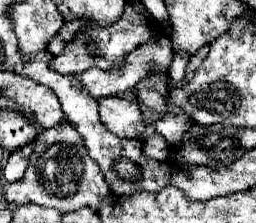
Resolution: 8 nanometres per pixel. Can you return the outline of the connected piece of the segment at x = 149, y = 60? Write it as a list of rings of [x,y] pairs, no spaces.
[[[158,33],[154,35],[150,41],[146,41],[146,45],[140,45],[138,49],[134,49],[134,53],[130,53],[130,57],[126,57],[126,65],[120,65],[118,69],[90,69],[82,75],[76,75],[80,79],[80,83],[88,89],[88,93],[92,97],[108,97],[108,95],[118,95],[124,93],[128,89],[132,89],[136,83],[140,83],[142,79],[148,79],[152,75],[158,77],[168,77],[170,73],[170,63],[172,63],[172,43],[170,37],[166,33]]]

